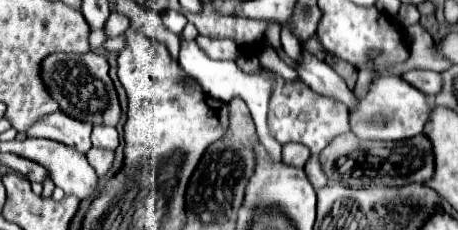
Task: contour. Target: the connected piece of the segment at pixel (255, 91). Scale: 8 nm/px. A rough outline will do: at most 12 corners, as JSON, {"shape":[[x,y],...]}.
{"shape":[[181,37],[179,65],[213,99],[241,97],[259,141],[281,159],[267,129],[269,85],[235,61],[215,61]]}

